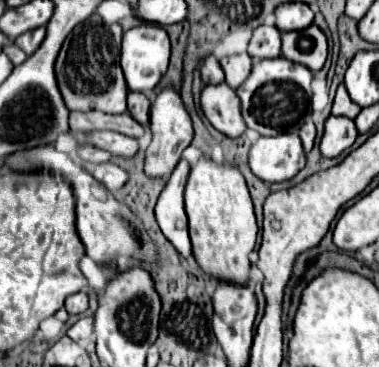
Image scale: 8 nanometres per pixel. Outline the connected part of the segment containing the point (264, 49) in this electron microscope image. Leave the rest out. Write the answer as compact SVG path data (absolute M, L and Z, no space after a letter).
M258 26L252 34L248 54L254 60L262 58L278 58L282 52L282 34L276 26Z

